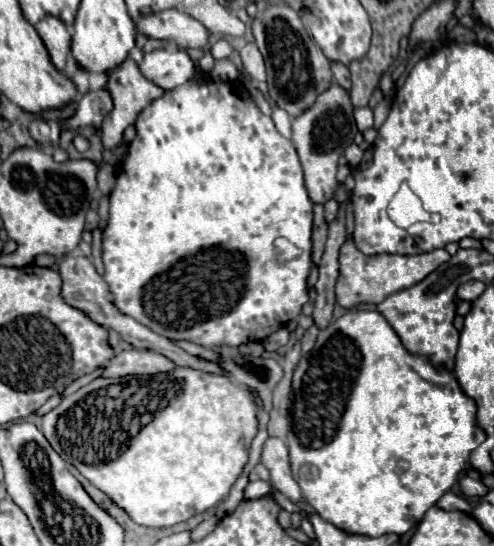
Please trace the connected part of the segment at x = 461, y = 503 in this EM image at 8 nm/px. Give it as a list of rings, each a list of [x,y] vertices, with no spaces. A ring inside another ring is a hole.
[[[453,492],[443,494],[435,506],[437,506],[437,508],[443,508],[443,510],[461,510],[461,512],[471,514],[471,504],[469,504],[465,498],[453,494]]]

